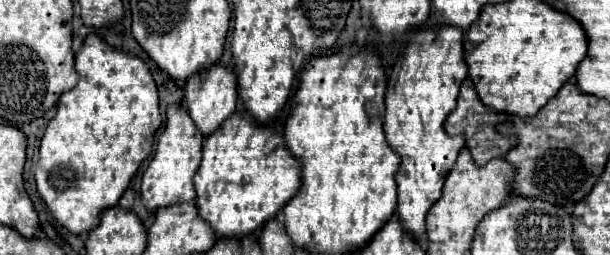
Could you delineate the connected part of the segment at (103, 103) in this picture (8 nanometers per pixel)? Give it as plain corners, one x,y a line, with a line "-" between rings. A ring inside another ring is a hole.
90,34
84,40
82,50
76,54
76,72
78,84
60,96
58,112
42,136
34,180
38,194
56,222
70,234
80,236
98,226
98,216
104,210
118,204
130,184
130,178
136,174
142,160
148,158
154,134
162,124
162,116
158,110
158,90
148,66
136,56
110,48
98,36

